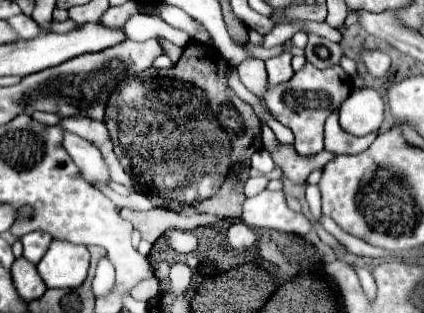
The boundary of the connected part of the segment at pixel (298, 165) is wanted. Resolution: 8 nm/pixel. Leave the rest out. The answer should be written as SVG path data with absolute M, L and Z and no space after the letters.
M281 144L271 156L273 156L275 164L279 164L279 168L289 176L291 182L301 182L301 180L305 180L315 168L319 168L319 166L323 166L325 162L329 162L329 160L335 158L335 154L333 154L333 152L327 152L327 150L323 150L323 152L307 158L307 156L297 154L295 148L283 146L283 144Z

